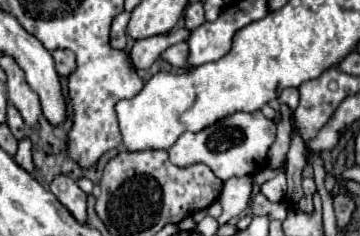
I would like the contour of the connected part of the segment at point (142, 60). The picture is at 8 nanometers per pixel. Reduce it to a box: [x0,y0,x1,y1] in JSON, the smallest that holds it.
[130,28,190,70]

